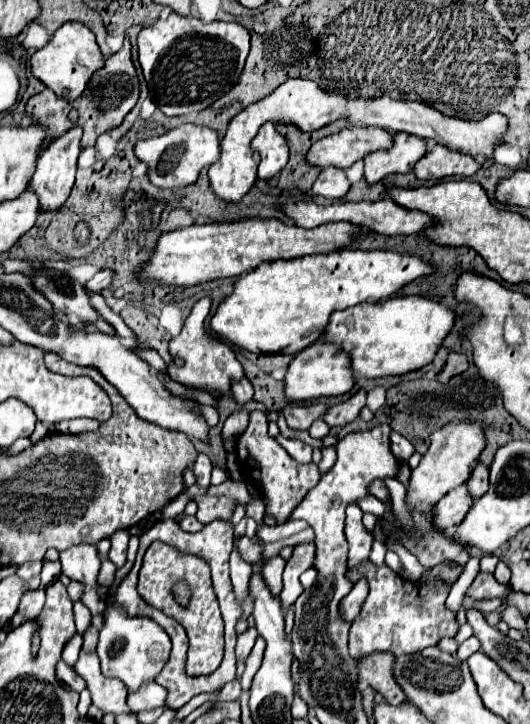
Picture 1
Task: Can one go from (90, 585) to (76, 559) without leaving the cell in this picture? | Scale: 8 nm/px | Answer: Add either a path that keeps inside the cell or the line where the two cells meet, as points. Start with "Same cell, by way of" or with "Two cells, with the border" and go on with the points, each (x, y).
Same cell, by way of (88, 575)

